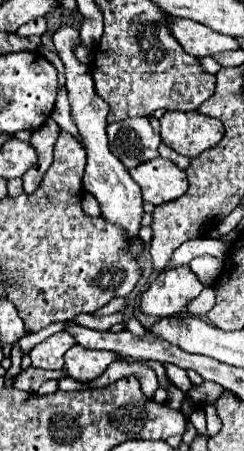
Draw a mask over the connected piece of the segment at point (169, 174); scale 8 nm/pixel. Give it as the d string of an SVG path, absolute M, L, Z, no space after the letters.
M154 158L130 170L134 182L142 188L142 198L154 206L180 198L188 190L186 174L170 160Z

